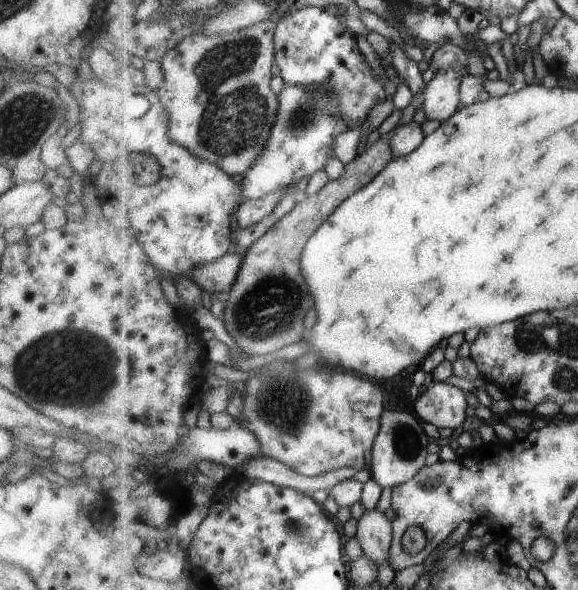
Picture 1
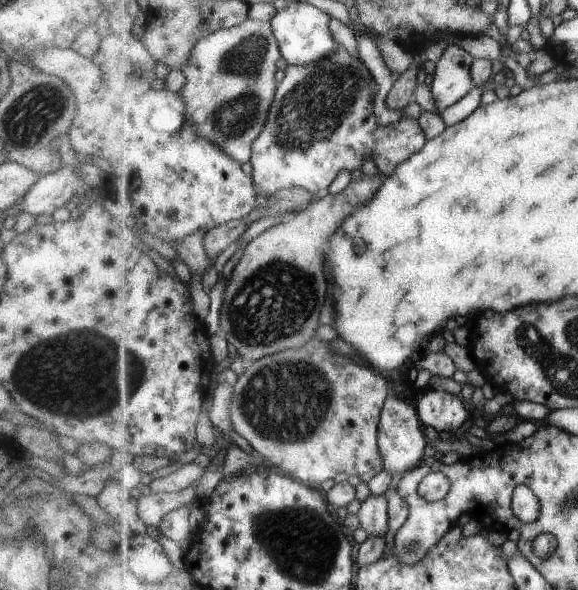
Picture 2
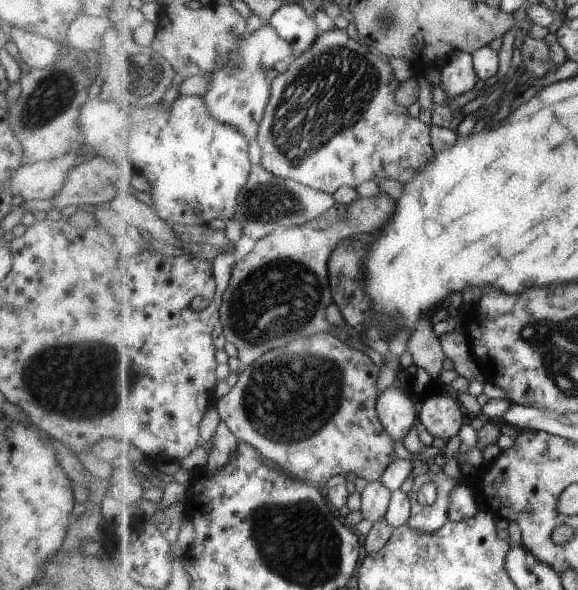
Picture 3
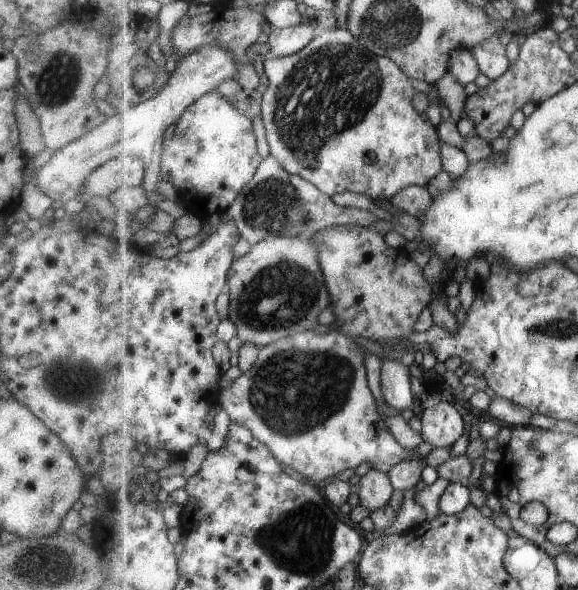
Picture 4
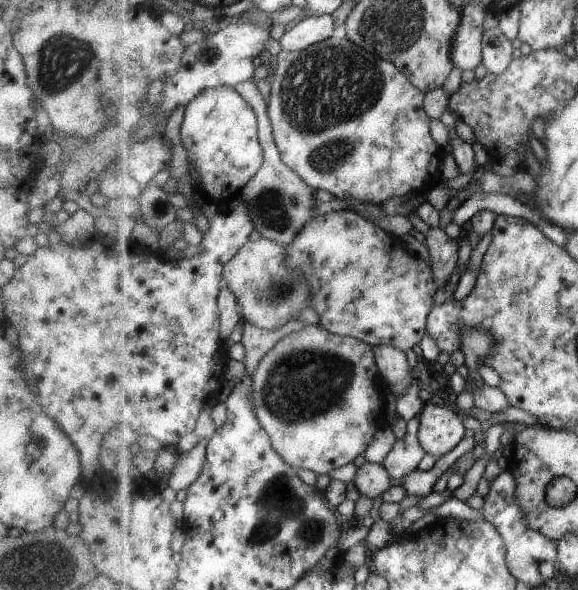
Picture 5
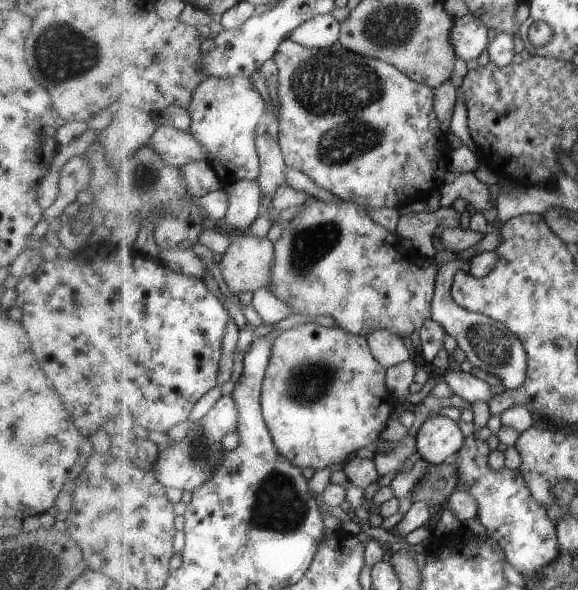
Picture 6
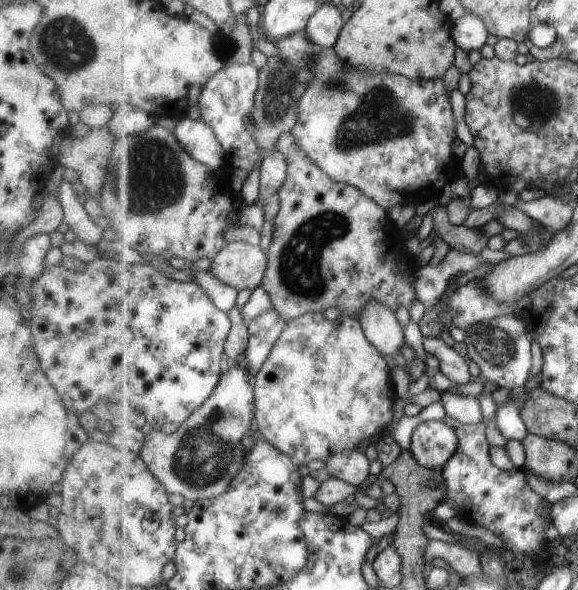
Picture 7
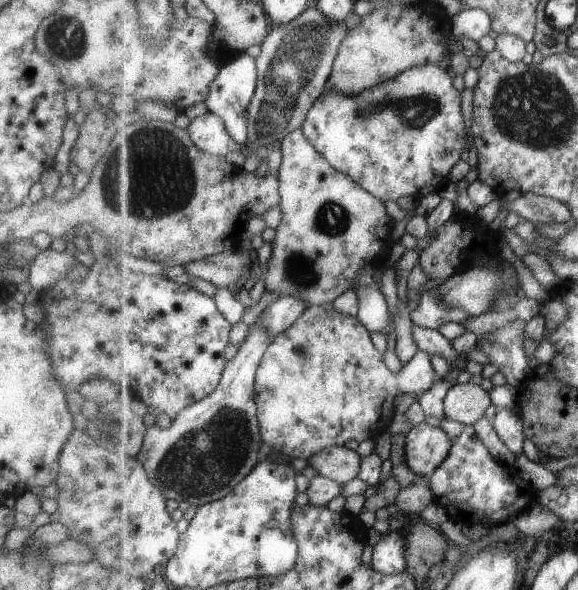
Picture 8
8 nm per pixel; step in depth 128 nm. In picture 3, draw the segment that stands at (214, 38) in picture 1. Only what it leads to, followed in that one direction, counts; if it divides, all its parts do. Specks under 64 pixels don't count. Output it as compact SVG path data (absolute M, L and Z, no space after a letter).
M271 25L259 27L251 34L243 34L237 44L239 68L231 68L231 58L225 54L217 56L217 70L212 72L213 82L203 99L210 107L211 114L219 118L219 122L227 122L231 126L239 126L249 142L258 138L259 128L266 113L266 106L271 96L271 81L267 80L267 70L271 70L279 60L288 60L293 54L293 44L285 40Z

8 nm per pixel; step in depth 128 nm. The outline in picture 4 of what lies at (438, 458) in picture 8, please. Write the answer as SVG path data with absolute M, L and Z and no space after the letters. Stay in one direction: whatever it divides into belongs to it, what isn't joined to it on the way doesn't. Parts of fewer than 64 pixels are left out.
M439 401L422 412L423 438L435 448L449 450L463 436L464 411L455 408L451 402Z

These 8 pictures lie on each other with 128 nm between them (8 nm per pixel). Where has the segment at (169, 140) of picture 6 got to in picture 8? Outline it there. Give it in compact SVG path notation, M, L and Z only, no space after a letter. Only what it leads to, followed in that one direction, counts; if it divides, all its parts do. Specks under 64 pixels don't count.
M211 112L194 118L187 130L191 140L199 146L199 150L211 156L225 156L229 152L239 151L239 144L231 138L226 124Z

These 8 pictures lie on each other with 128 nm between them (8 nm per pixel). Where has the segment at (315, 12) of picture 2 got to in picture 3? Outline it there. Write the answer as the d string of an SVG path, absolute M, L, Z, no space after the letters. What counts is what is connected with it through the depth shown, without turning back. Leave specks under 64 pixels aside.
M283 4L271 17L270 25L293 44L292 57L303 54L319 38L319 23L299 4Z

